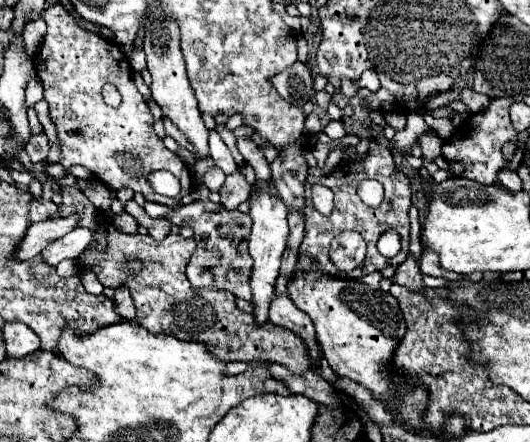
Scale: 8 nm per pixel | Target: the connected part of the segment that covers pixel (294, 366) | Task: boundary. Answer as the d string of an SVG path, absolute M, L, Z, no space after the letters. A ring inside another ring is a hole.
M75 185L71 187L63 187L61 193L61 205L59 205L59 213L61 215L71 215L77 213L81 215L81 227L89 227L95 231L95 237L91 241L91 245L85 249L85 253L77 259L77 265L81 271L95 271L97 279L105 285L105 287L119 287L119 285L127 285L137 309L137 323L143 325L147 331L151 333L167 333L173 335L177 339L183 341L199 341L209 345L209 349L219 355L219 359L223 361L271 361L271 363L281 363L283 367L287 367L293 375L305 375L305 373L313 373L317 377L323 377L321 367L311 361L309 357L309 349L305 345L305 341L295 335L293 331L273 325L271 321L259 325L255 315L243 313L237 305L235 305L235 295L229 291L221 291L221 289L207 289L207 287L193 287L189 283L189 279L185 277L185 267L195 251L195 239L189 237L181 237L181 235L173 235L169 233L163 241L155 241L149 233L147 235L125 235L119 233L109 221L105 221L105 215L101 211L97 211L91 201L83 195L83 191L79 191ZM131 261L139 261L141 263L141 271L137 275L129 273L127 267Z

